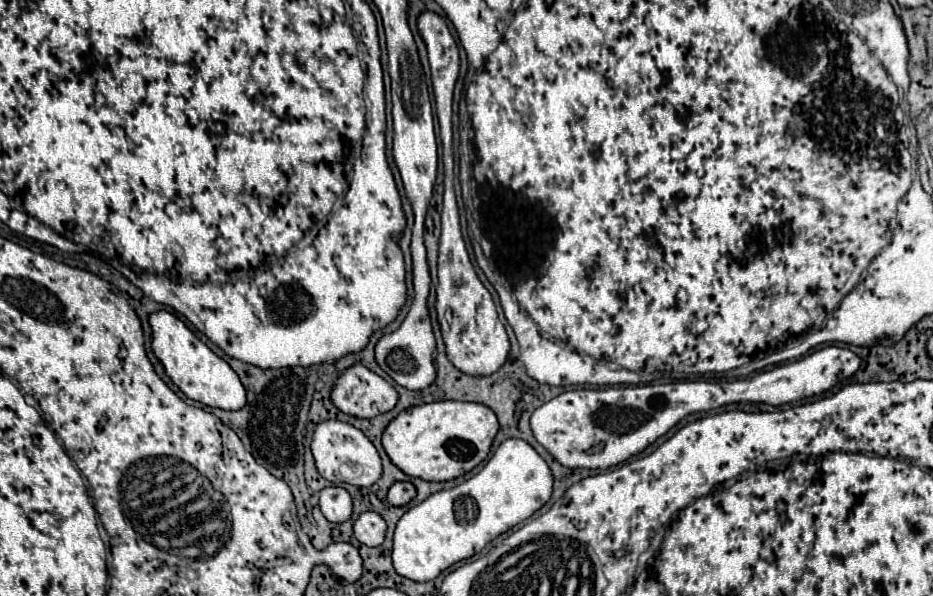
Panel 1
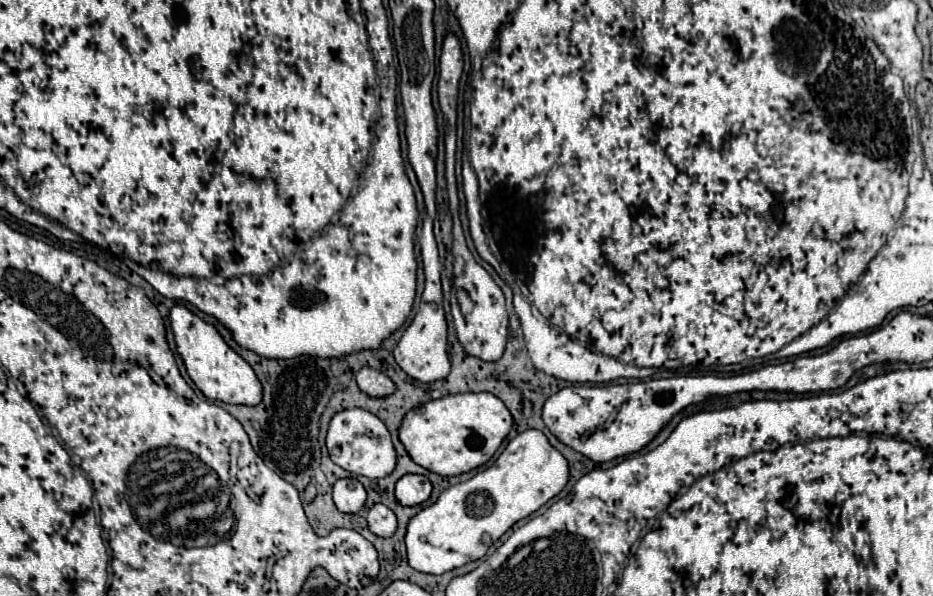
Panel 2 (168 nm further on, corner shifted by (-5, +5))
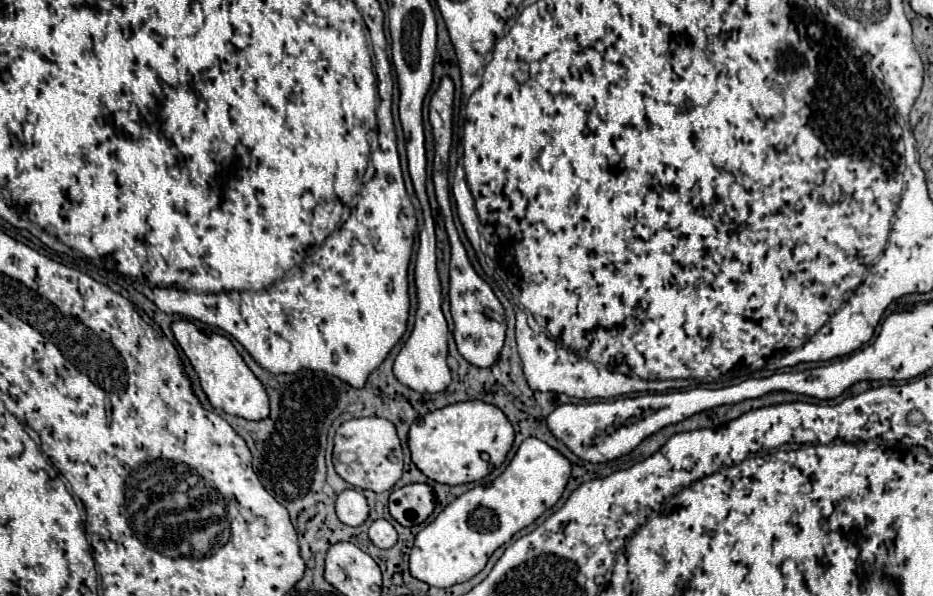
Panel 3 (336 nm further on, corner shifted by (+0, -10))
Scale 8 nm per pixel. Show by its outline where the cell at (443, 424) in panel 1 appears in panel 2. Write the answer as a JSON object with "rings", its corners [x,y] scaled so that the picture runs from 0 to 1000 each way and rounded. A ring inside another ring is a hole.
{"rings":[[[492,659],[441,686],[430,710],[428,737],[438,767],[451,784],[471,797],[494,797],[522,777],[548,716],[550,700],[535,666],[526,659]]]}

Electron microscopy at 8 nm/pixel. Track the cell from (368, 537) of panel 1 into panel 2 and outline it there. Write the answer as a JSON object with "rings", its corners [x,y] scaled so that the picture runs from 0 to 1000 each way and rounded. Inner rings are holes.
{"rings":[[[404,844],[404,847],[400,847],[395,854],[393,878],[395,878],[395,888],[406,901],[419,901],[423,894],[423,888],[426,888],[423,861],[417,851],[408,847],[408,844]]]}

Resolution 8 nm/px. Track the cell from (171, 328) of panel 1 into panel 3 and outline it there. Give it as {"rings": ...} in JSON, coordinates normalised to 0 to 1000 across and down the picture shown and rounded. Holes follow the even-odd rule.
{"rings":[[[189,537],[184,544],[184,557],[197,594],[202,597],[208,624],[212,628],[214,648],[219,661],[223,664],[225,678],[229,685],[240,688],[242,695],[257,698],[264,705],[281,705],[287,698],[287,661],[279,638],[268,624],[268,617],[262,611],[249,574],[232,557],[217,557],[210,550],[204,537]]]}

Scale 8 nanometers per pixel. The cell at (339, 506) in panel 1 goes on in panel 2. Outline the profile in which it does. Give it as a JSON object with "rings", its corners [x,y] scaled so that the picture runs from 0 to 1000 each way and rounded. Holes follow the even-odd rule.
{"rings":[[[363,804],[357,814],[357,841],[368,861],[383,861],[393,841],[393,824],[383,804]]]}

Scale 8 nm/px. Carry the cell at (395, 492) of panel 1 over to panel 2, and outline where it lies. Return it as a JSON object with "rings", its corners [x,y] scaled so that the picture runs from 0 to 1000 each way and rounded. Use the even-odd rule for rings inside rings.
{"rings":[[[432,797],[423,817],[430,847],[451,847],[462,834],[462,807],[456,797]]]}

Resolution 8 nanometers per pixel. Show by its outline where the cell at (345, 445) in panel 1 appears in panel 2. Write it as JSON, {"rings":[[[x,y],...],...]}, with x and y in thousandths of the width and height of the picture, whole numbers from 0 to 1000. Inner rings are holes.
{"rings":[[[370,686],[355,703],[350,723],[350,753],[357,777],[395,804],[415,800],[417,794],[421,794],[426,777],[426,757],[413,710],[391,686]]]}

